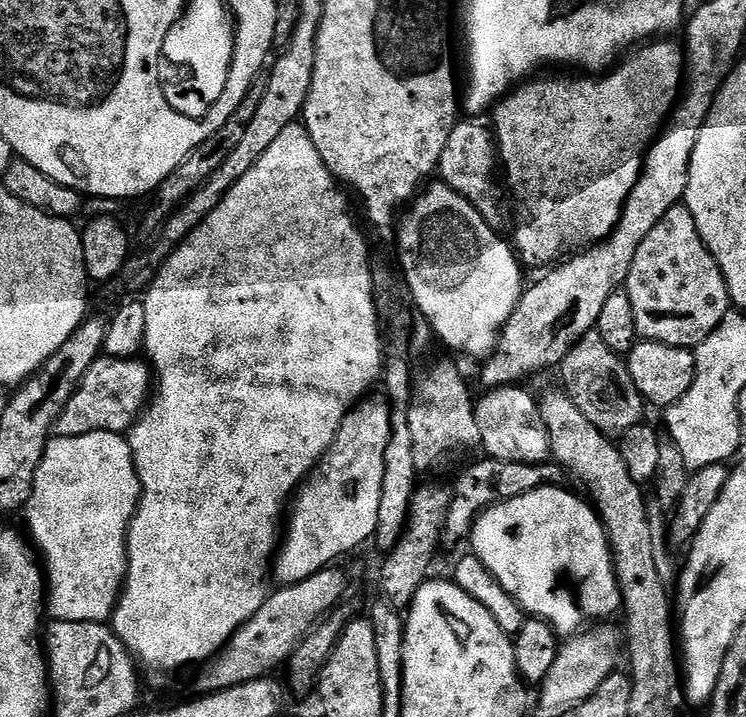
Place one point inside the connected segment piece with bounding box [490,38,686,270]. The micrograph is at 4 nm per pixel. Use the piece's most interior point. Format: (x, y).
(572, 147)

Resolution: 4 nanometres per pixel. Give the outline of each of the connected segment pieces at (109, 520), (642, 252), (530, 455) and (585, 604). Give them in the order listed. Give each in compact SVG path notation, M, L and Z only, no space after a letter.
M95 432L94 434L82 434L78 438L53 435L49 439L46 450L42 454L42 462L34 474L34 486L26 505L26 513L28 512L29 533L27 532L27 535L30 537L35 551L42 557L42 564L46 569L46 612L47 615L49 612L49 617L52 620L61 620L62 622L94 622L95 624L111 621L112 609L116 607L124 576L128 572L128 527L132 521L132 515L140 504L140 490L138 470L134 466L134 458L130 454L128 441L121 433Z
M681 202L666 210L662 222L646 234L638 254L634 254L626 291L630 306L634 306L637 337L659 344L695 349L729 315L726 278L702 242L687 204Z
M509 386L494 388L483 393L485 396L475 401L476 425L480 431L480 442L491 459L505 460L506 462L522 462L523 464L543 464L552 455L550 438L546 434L546 426L542 422L542 414L537 397L531 396L524 386Z
M545 486L538 490L530 490L530 494L522 494L515 496L509 500L502 500L498 504L493 504L484 509L480 513L476 523L472 525L472 535L470 537L471 551L480 559L485 566L488 567L488 572L495 578L500 585L515 598L524 609L529 617L536 617L539 620L544 620L549 627L555 629L557 637L571 638L585 627L584 620L596 620L592 622L604 622L621 611L622 601L620 598L620 587L616 581L616 567L612 561L612 548L608 544L608 535L604 529L604 523L597 516L595 507L587 499L575 496L572 492L567 492L564 486Z

